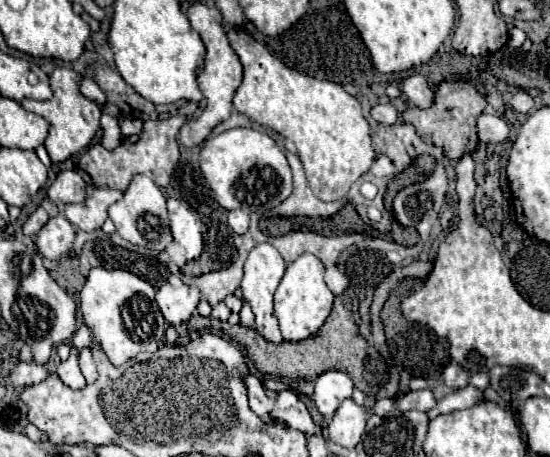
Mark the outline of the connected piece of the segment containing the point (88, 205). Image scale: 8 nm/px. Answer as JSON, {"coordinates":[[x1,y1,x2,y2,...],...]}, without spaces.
{"coordinates":[[94,188,94,192,80,204,66,204,64,216,78,230,92,232,98,230,108,218,108,206,122,198,120,190,112,188]]}

